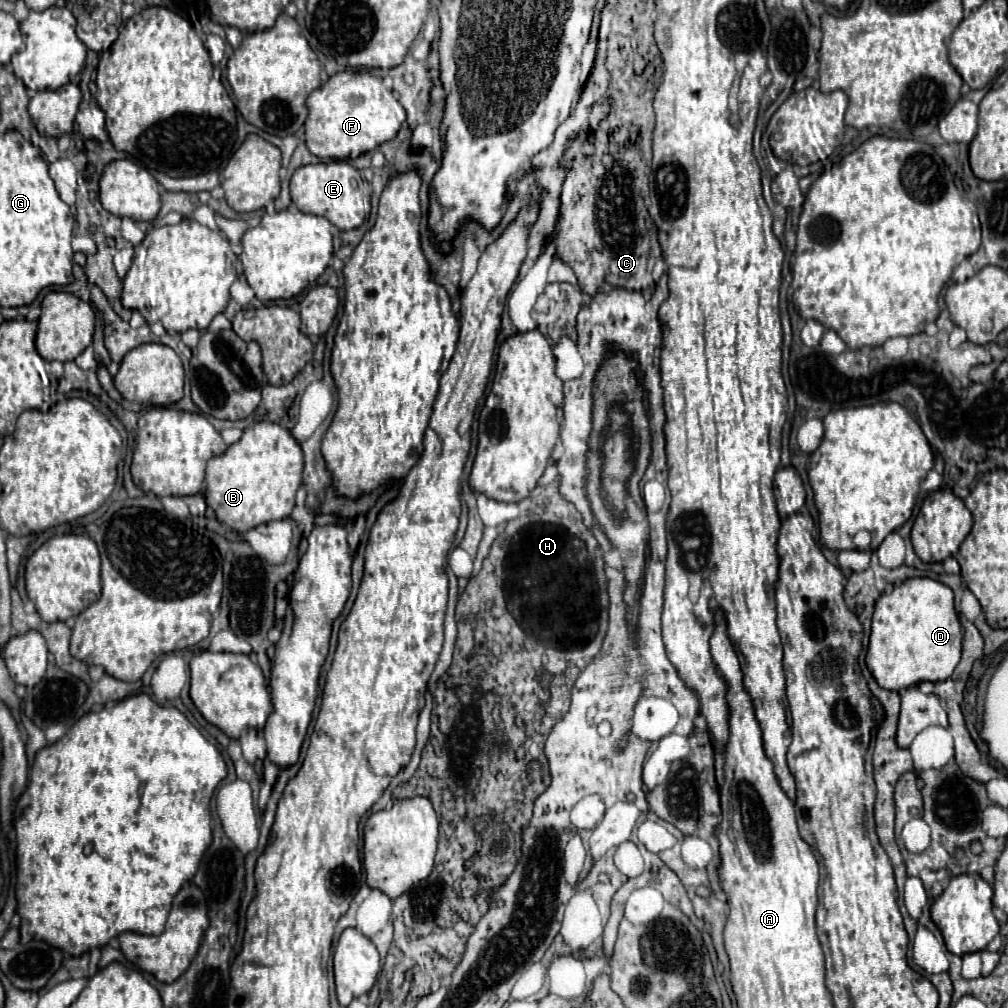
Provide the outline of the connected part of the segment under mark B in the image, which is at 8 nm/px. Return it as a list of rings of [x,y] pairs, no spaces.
[[[257,422],[243,430],[239,442],[207,462],[207,504],[215,510],[219,522],[241,534],[259,524],[283,520],[295,506],[301,470],[303,450],[297,440],[275,422]]]

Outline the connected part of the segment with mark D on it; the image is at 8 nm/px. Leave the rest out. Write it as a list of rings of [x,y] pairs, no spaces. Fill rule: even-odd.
[[[909,578],[875,602],[865,662],[881,688],[897,692],[923,680],[947,680],[961,660],[961,640],[953,590],[931,578]]]

